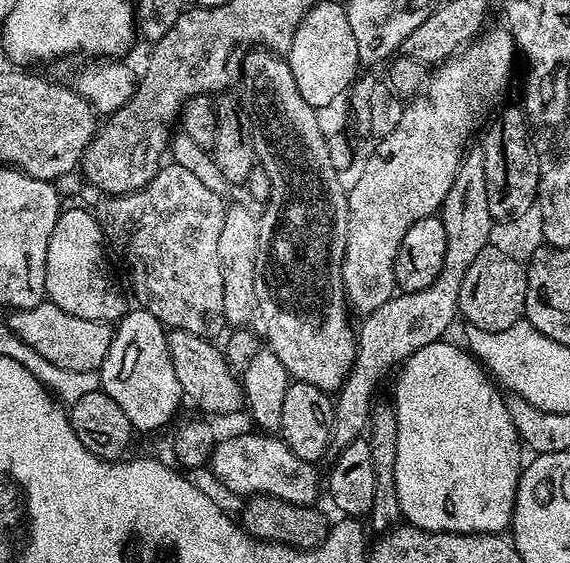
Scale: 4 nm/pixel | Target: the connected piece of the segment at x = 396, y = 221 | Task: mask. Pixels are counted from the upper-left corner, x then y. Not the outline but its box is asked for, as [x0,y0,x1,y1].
[339,27,517,317]

